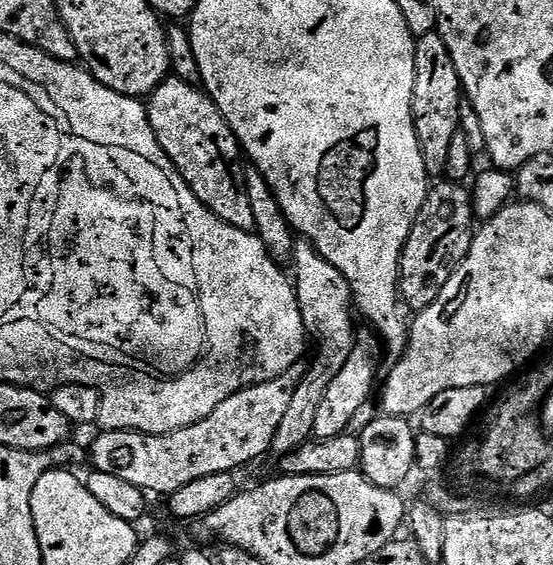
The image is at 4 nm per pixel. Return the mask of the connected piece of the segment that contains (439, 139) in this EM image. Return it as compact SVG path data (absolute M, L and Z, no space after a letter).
M438 32L427 33L415 43L415 86L413 87L413 119L425 167L432 178L446 174L453 143L460 136L459 108L465 100L463 84L453 67L453 55L445 47Z

